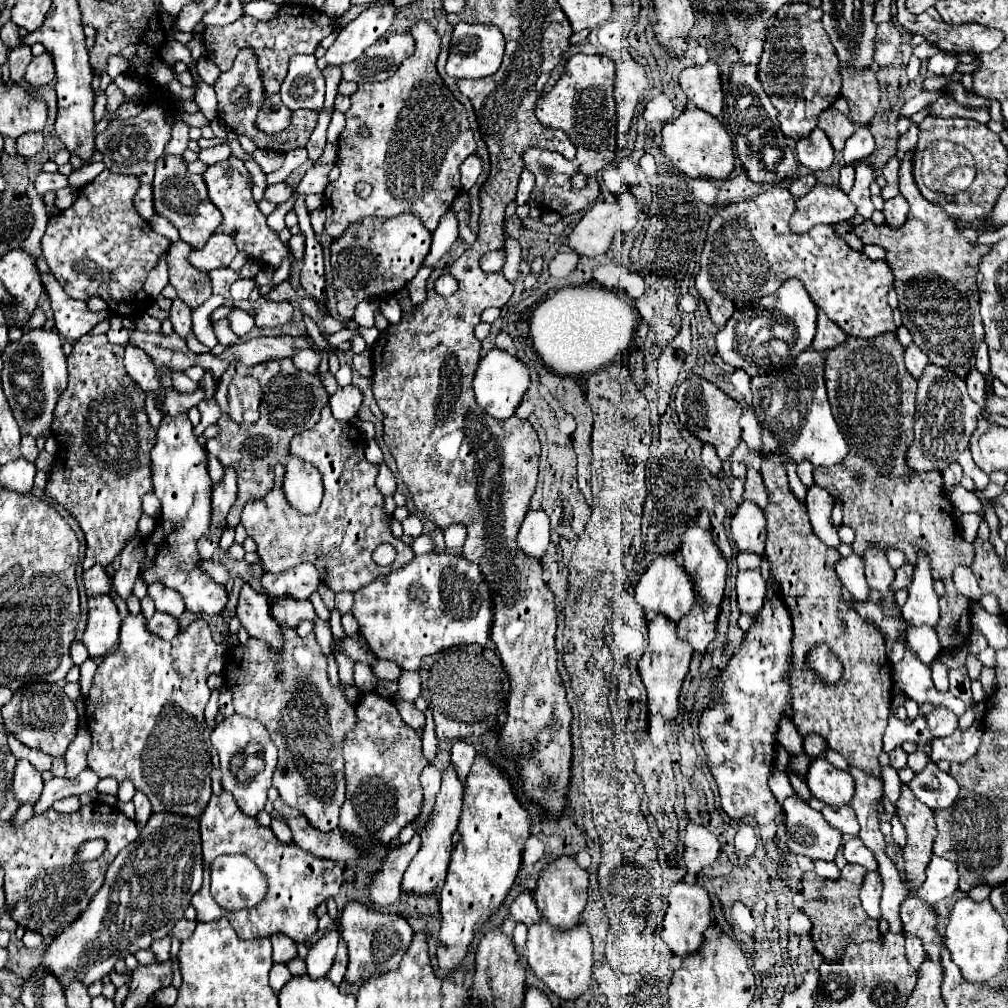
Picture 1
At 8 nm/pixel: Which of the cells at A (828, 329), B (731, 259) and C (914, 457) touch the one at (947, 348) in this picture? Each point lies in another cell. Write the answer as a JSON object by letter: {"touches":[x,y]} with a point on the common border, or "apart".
{"A":"apart","B":{"touches":[891,272]},"C":{"touches":[948,371]}}

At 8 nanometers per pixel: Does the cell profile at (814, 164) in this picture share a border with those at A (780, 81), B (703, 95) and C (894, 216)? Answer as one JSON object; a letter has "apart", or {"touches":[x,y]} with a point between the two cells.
{"A":{"touches":[807,135]},"B":"apart","C":"apart"}

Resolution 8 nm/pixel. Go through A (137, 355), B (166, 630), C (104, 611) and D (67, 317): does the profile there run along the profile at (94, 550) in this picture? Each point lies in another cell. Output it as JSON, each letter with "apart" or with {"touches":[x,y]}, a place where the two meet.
{"A":{"touches":[128,376]},"B":"apart","C":"apart","D":{"touches":[81,337]}}

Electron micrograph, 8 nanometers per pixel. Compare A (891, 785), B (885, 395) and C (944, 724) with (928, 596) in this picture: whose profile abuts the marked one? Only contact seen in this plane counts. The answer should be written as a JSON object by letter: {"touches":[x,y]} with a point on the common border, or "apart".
{"A":"apart","B":{"touches":[929,562]},"C":"apart"}

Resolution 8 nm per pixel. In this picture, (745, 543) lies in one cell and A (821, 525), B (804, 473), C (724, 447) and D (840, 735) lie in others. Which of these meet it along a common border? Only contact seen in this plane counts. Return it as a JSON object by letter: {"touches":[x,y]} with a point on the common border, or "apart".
{"A":"apart","B":"apart","C":"apart","D":{"touches":[766,530]}}

